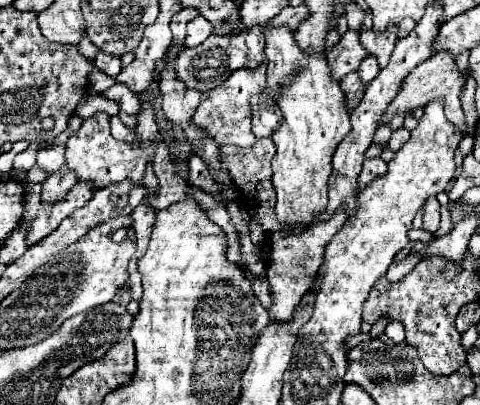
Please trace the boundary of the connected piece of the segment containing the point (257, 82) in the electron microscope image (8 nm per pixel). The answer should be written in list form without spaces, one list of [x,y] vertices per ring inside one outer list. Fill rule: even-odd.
[[[260,63],[256,69],[240,69],[234,71],[220,87],[214,87],[210,91],[202,93],[202,101],[192,117],[192,121],[200,127],[206,127],[208,135],[216,139],[218,145],[238,145],[238,147],[252,147],[256,143],[256,137],[252,135],[252,107],[250,99],[252,95],[270,95],[268,83],[266,83],[266,63]]]

